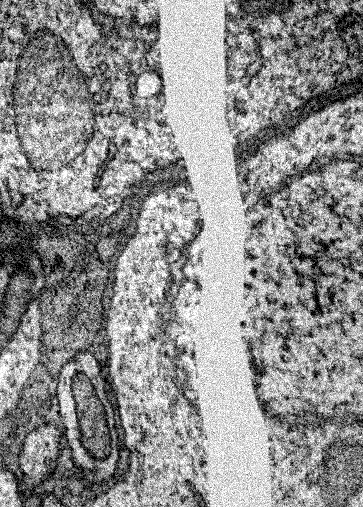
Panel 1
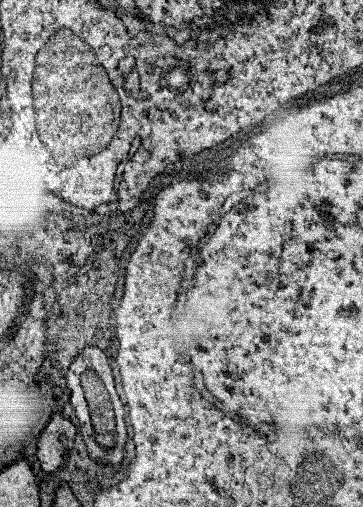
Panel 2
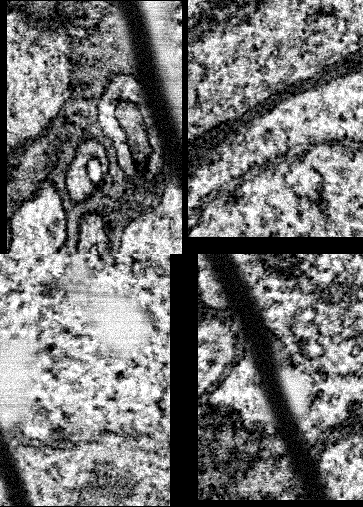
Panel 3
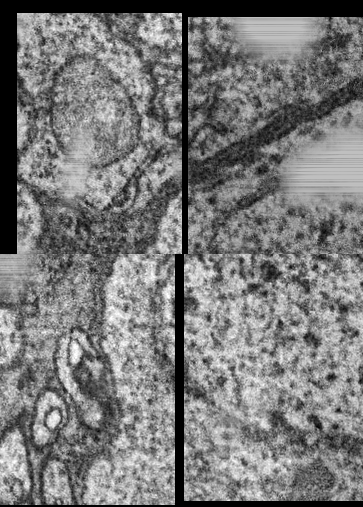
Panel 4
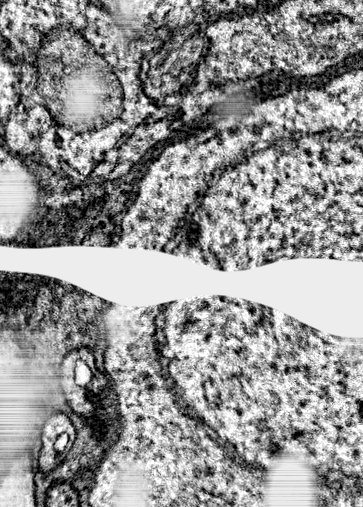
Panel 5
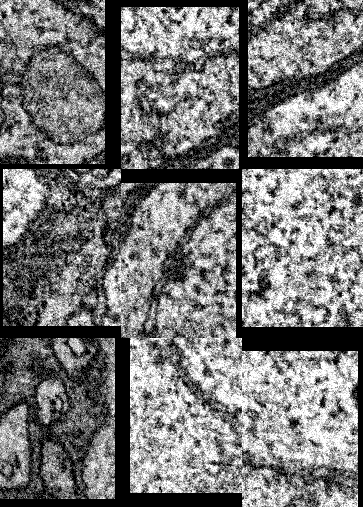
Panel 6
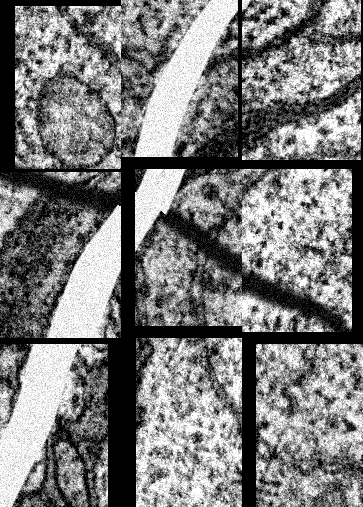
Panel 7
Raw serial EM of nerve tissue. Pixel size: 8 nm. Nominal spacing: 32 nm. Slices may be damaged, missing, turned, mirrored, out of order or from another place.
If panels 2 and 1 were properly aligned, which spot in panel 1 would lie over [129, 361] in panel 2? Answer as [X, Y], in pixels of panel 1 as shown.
[118, 363]

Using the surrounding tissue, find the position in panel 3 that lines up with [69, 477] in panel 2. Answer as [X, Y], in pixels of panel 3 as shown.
[99, 212]

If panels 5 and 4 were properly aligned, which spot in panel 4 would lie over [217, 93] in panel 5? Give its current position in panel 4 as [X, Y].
[222, 137]

